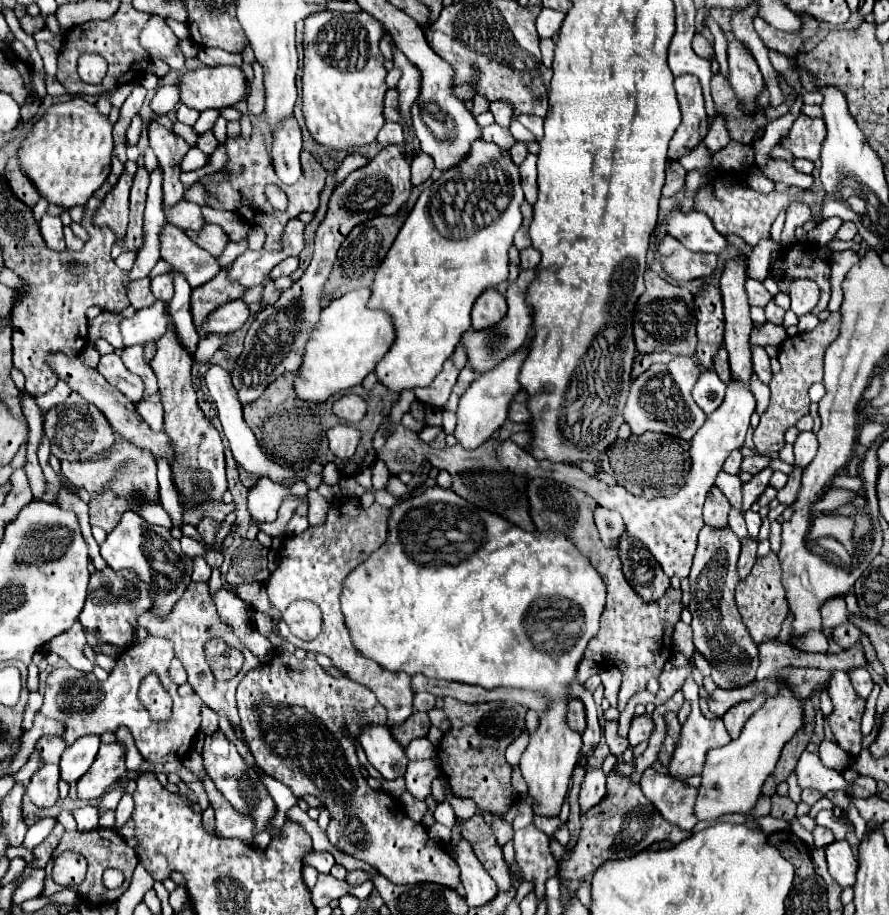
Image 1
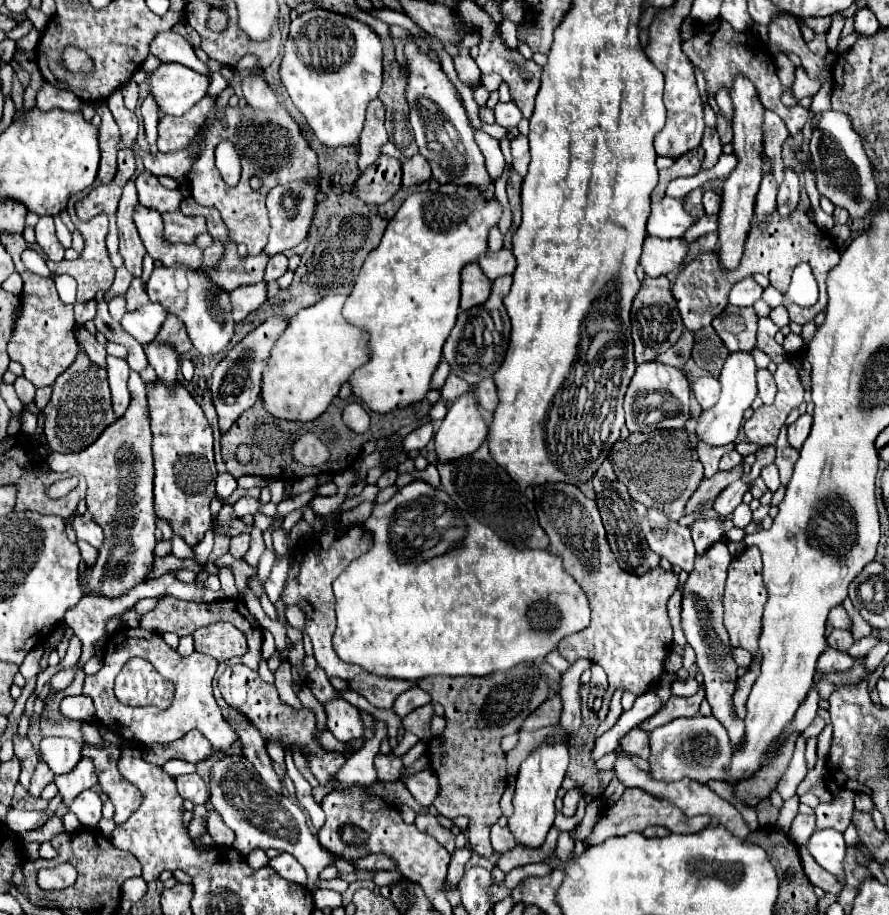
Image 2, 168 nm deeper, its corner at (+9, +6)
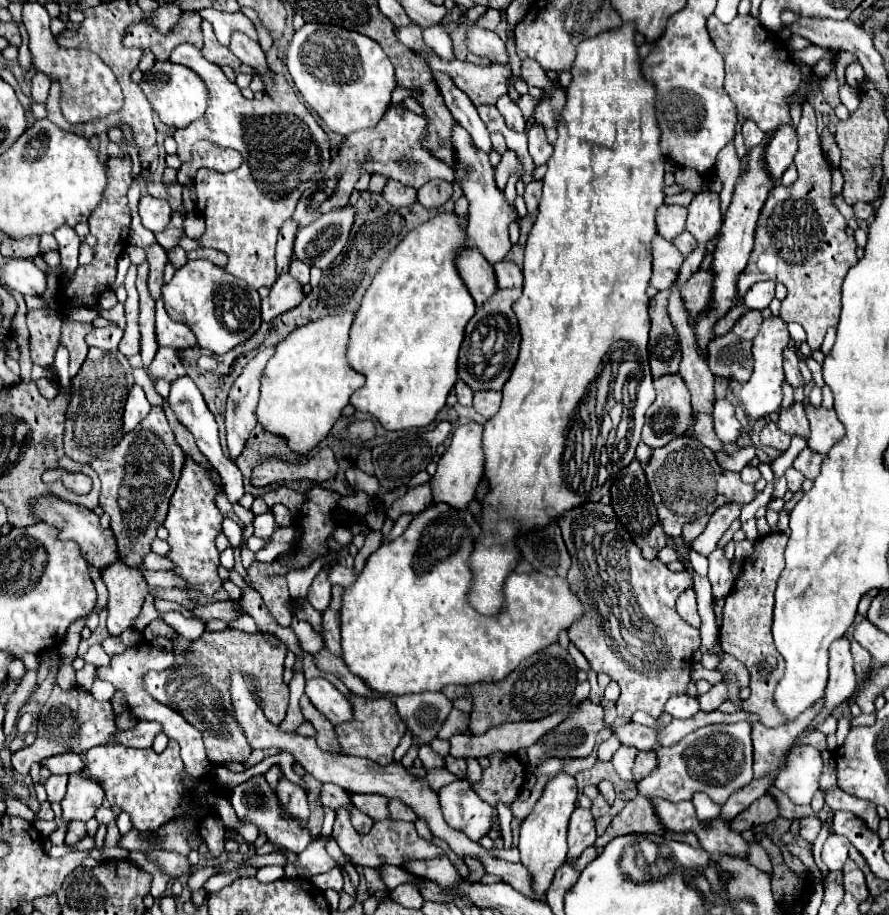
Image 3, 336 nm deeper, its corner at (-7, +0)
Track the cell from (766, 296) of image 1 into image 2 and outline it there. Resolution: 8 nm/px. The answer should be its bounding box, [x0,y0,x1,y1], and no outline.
[730,277,762,307]

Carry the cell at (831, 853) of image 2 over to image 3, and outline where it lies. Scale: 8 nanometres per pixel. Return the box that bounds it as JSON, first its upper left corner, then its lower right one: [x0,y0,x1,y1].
[822,835,850,871]

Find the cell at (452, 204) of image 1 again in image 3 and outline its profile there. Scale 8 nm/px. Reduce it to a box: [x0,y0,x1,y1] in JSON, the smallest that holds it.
[348,213,476,431]

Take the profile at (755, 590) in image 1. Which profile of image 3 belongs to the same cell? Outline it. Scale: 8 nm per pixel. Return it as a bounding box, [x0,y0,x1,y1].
[720,535,786,727]

